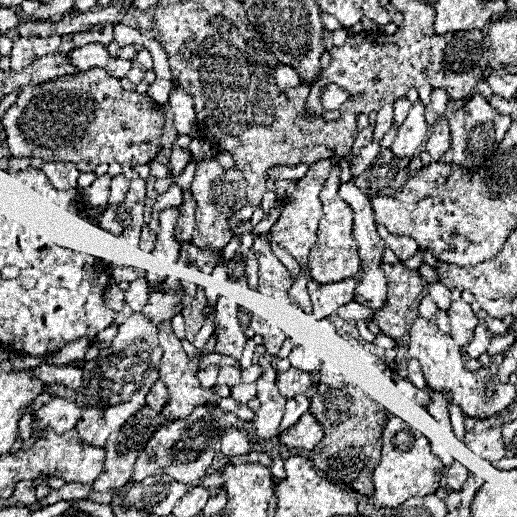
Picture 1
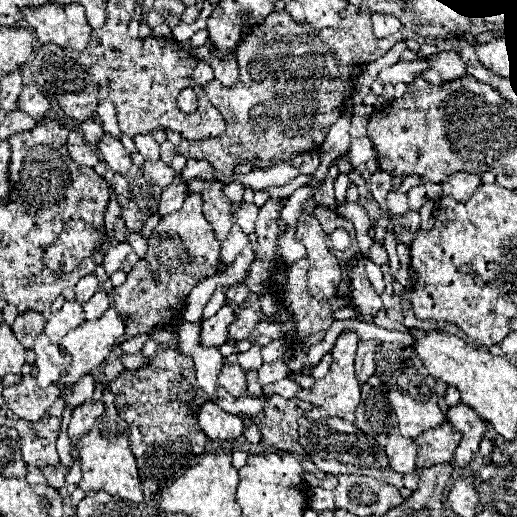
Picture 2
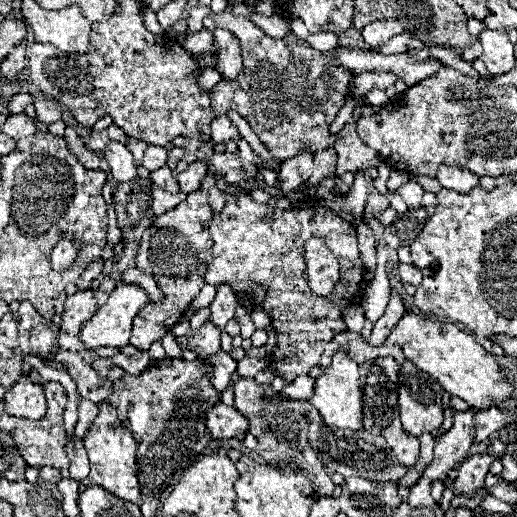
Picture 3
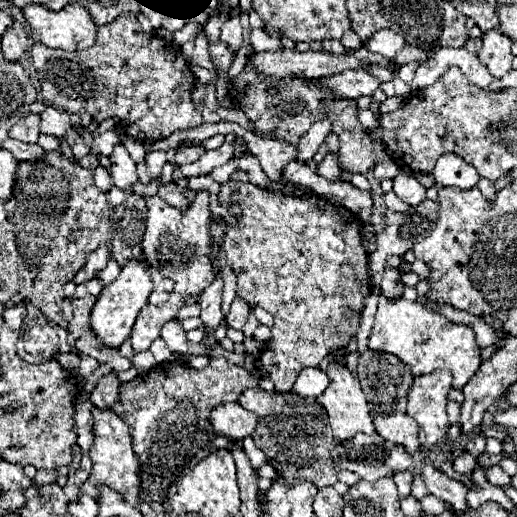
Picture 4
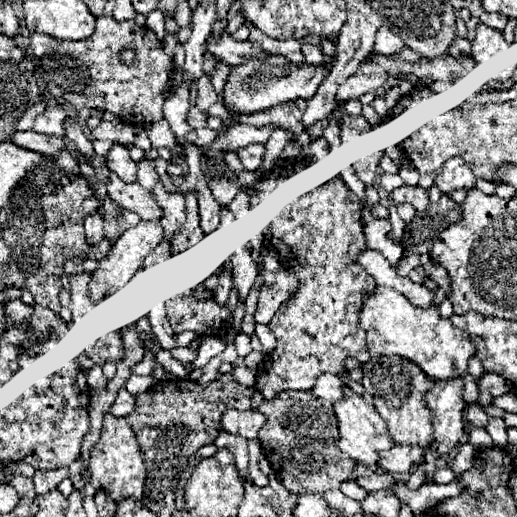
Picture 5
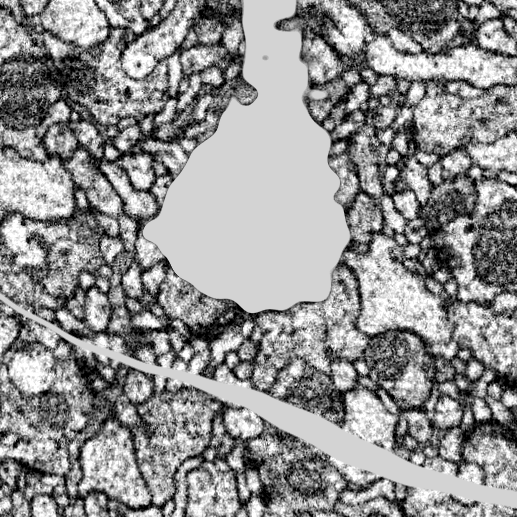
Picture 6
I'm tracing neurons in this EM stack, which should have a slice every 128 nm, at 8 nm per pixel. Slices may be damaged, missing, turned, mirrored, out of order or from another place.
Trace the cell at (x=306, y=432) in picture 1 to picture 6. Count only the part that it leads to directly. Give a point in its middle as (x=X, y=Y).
(x=246, y=423)

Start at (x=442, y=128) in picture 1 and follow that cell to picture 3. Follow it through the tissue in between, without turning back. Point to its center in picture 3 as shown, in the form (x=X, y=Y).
(x=91, y=161)

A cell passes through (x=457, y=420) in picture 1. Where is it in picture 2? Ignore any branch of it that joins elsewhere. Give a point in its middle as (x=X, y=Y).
(x=85, y=390)

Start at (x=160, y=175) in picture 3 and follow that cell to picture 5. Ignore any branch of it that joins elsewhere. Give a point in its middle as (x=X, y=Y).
(x=172, y=203)

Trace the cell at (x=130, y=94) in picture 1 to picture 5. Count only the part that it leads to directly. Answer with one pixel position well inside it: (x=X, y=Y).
(x=516, y=131)

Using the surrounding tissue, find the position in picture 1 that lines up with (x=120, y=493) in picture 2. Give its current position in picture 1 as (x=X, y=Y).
(x=392, y=500)

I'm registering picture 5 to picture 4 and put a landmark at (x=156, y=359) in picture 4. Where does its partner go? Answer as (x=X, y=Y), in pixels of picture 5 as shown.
(x=162, y=369)

